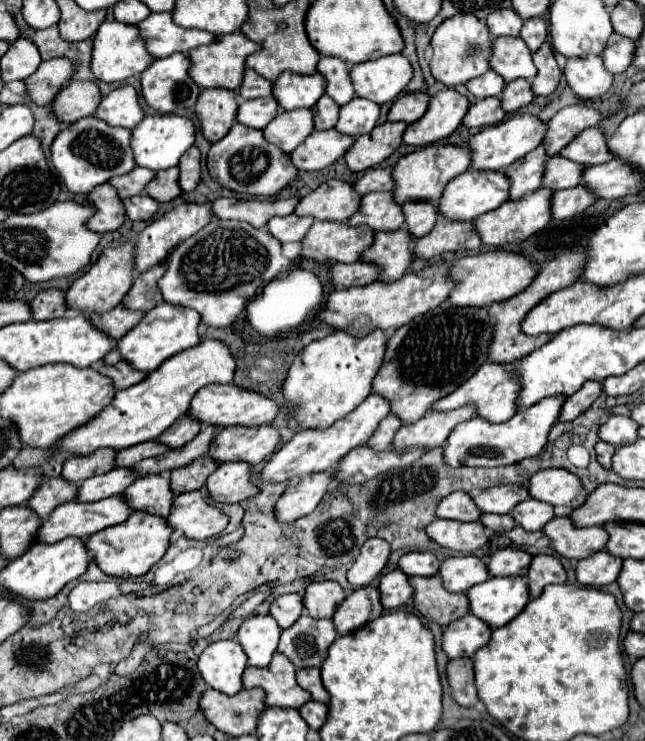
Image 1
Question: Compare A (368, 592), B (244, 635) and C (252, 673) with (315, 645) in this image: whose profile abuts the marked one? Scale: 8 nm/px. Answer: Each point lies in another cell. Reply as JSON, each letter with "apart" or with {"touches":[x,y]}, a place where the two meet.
{"A":{"touches":[334,626]},"B":{"touches":[278,640]},"C":{"touches":[287,658]}}

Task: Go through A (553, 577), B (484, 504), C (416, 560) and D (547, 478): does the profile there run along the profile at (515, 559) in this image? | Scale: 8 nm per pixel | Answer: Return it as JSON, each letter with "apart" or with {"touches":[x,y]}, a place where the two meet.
{"A":{"touches":[528,566]},"B":"apart","C":"apart","D":"apart"}

